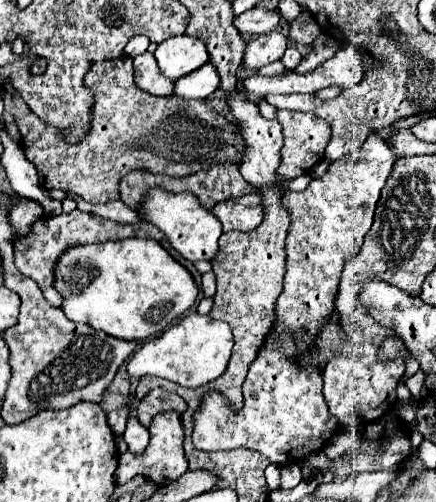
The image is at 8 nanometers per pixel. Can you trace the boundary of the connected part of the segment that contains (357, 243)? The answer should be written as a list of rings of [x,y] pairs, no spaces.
[[[371,134],[363,148],[353,154],[343,156],[337,162],[331,162],[329,170],[321,176],[311,180],[307,190],[303,192],[283,192],[283,208],[289,210],[291,226],[285,240],[287,252],[287,270],[283,276],[283,292],[275,302],[275,322],[257,352],[257,358],[249,366],[247,380],[243,384],[245,404],[241,412],[233,412],[228,408],[228,400],[218,392],[211,390],[205,395],[201,408],[195,414],[195,430],[193,430],[193,444],[197,450],[203,452],[217,452],[219,450],[235,450],[235,448],[249,448],[257,450],[259,454],[267,456],[273,464],[291,464],[301,462],[311,452],[321,452],[327,440],[339,430],[339,422],[329,414],[325,398],[321,394],[323,380],[321,368],[315,366],[301,366],[297,362],[299,356],[307,356],[311,352],[313,340],[325,326],[329,314],[335,310],[335,296],[339,288],[339,278],[345,262],[353,258],[361,246],[363,238],[373,224],[373,212],[379,200],[379,194],[385,186],[385,180],[391,172],[393,162],[397,160],[395,152],[381,140],[379,134]]]

